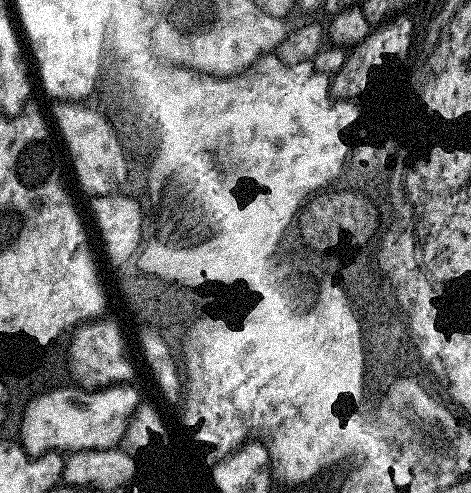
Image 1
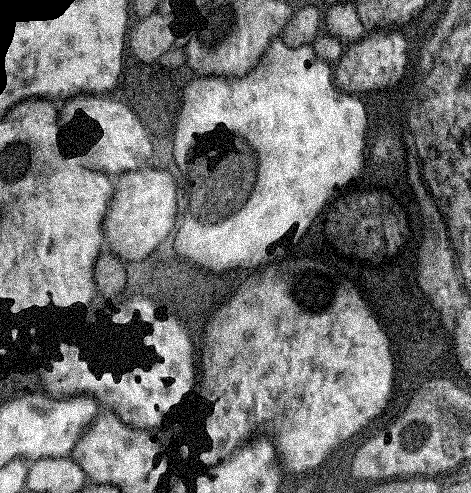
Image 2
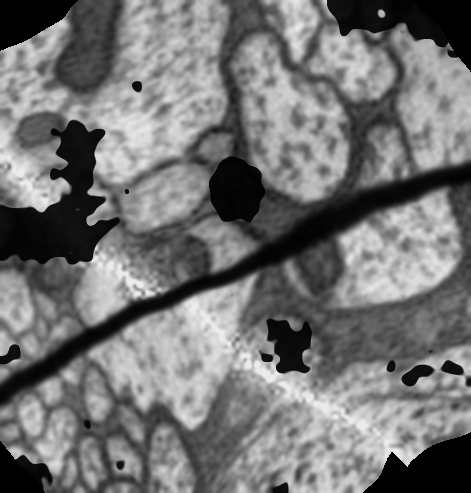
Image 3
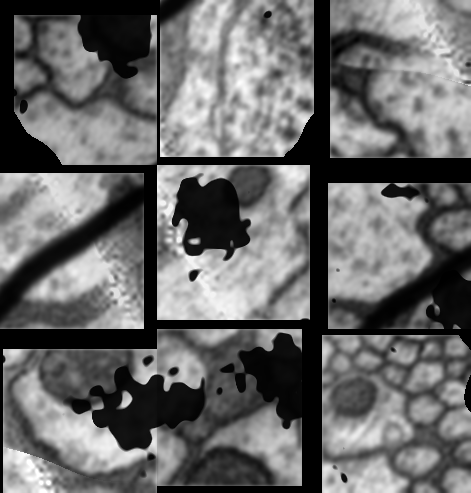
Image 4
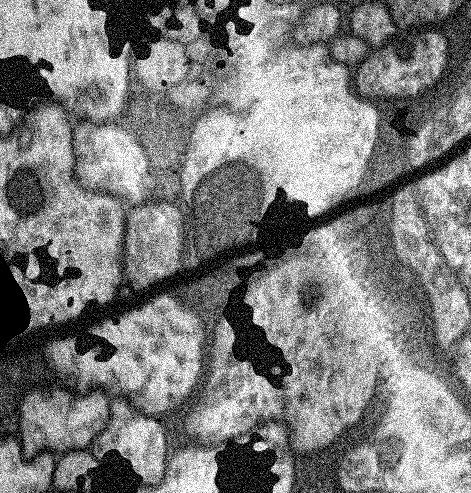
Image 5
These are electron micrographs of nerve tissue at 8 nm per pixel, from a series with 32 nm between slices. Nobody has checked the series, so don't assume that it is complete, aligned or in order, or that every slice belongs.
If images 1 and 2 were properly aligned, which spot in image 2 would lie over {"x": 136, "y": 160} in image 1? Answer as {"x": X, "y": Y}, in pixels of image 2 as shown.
{"x": 160, "y": 137}

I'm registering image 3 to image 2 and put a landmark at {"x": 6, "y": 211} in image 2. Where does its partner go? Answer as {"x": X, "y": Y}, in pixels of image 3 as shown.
{"x": 92, "y": 99}

